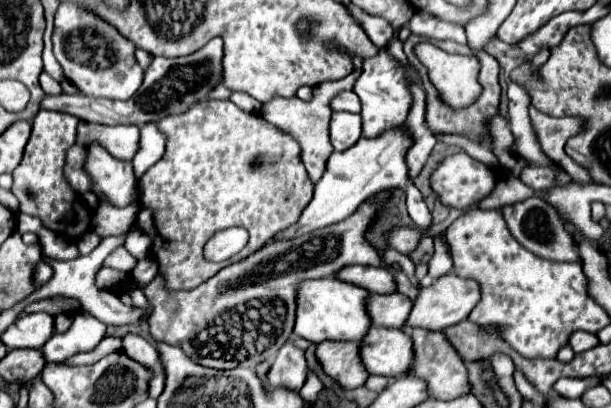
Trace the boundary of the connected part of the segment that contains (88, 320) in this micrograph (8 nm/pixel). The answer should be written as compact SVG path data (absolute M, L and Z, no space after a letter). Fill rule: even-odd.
M82 310L74 314L74 322L66 332L62 334L56 332L44 344L42 352L46 356L46 362L64 362L78 352L94 350L104 336L106 336L106 324Z

